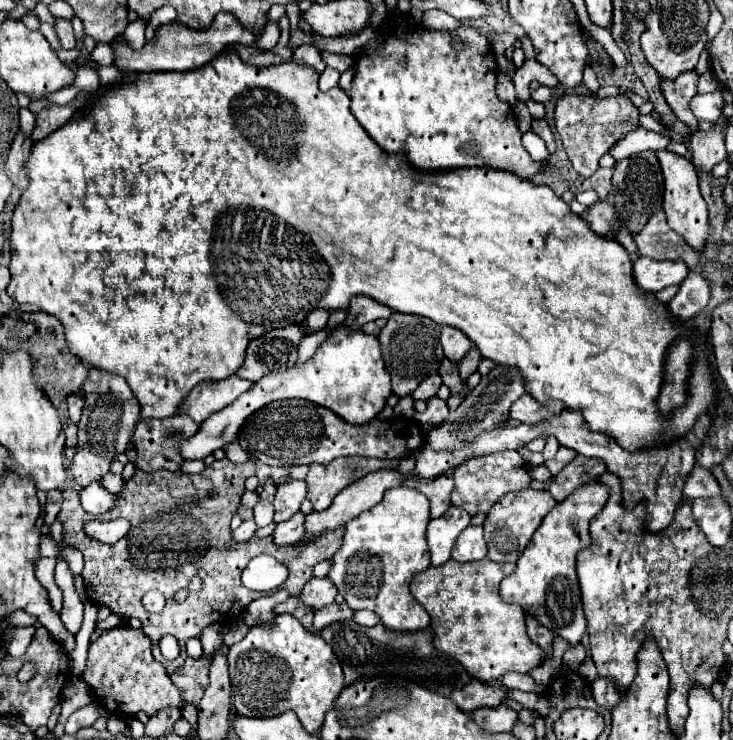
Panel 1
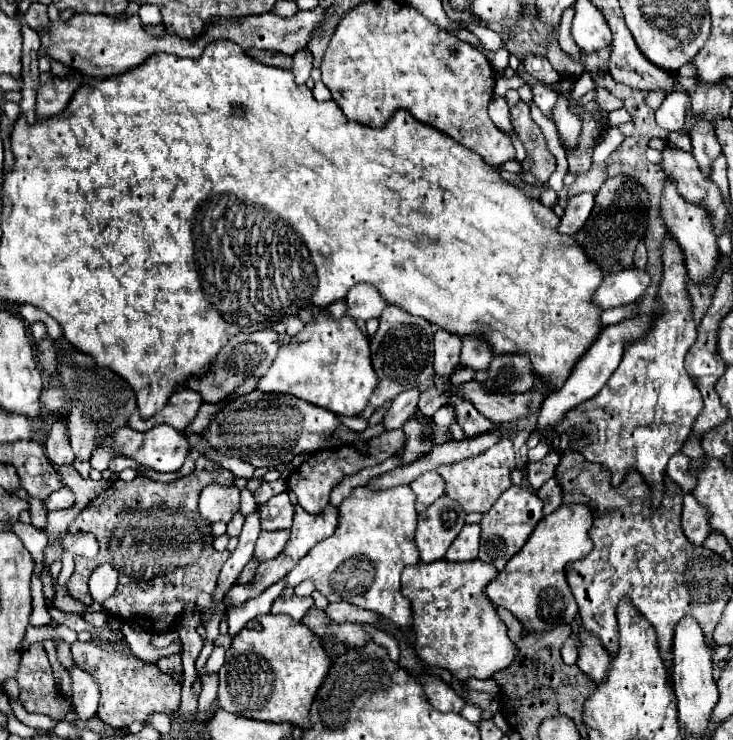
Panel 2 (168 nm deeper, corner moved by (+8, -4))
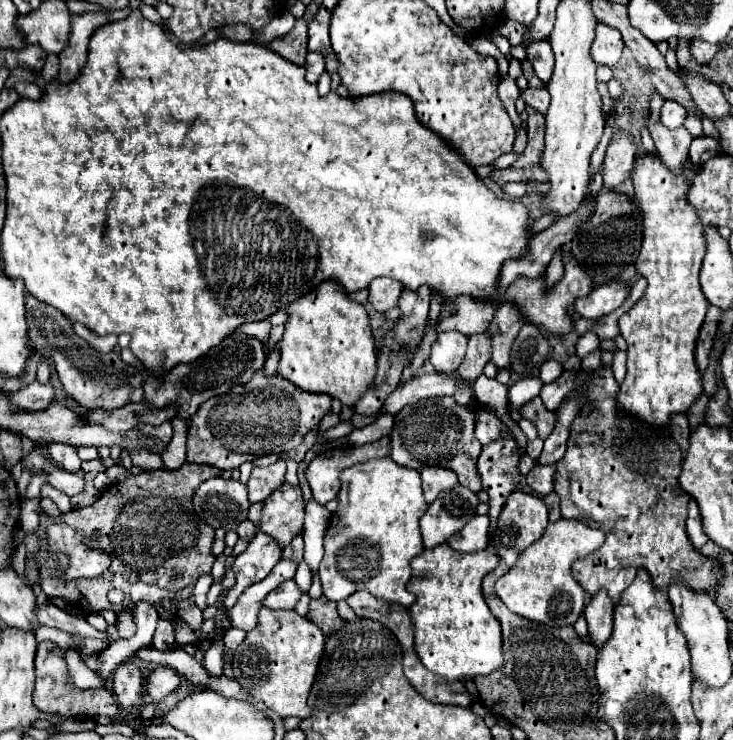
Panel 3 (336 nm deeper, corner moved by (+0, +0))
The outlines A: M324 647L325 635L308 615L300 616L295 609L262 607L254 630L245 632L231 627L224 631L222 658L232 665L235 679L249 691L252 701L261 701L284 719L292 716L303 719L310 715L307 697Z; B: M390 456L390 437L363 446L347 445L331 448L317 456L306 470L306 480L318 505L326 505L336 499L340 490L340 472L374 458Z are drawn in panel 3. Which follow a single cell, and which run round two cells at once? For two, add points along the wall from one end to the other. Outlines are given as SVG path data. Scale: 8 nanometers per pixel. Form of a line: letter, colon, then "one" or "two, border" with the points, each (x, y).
A: two, border (246, 632), (244, 638), (235, 649), (231, 663)
B: one

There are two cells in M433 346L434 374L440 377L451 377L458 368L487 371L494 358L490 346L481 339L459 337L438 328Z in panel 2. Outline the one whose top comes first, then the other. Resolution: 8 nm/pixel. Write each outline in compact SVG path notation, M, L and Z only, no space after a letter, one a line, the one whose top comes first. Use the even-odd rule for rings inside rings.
M437 328L433 346L434 374L440 377L451 377L453 372L459 368L462 337Z
M462 337L459 368L487 371L493 358L494 354L487 343L473 337Z

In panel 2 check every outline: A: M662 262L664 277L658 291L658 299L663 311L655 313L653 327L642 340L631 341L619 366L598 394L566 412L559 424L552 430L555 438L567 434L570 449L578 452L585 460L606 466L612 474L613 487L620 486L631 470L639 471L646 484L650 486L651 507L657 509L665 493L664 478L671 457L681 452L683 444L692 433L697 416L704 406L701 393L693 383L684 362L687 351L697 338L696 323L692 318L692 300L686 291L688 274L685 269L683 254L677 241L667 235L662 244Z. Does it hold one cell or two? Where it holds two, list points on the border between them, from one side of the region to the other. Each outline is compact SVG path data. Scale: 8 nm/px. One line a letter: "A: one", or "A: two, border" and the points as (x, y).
A: one

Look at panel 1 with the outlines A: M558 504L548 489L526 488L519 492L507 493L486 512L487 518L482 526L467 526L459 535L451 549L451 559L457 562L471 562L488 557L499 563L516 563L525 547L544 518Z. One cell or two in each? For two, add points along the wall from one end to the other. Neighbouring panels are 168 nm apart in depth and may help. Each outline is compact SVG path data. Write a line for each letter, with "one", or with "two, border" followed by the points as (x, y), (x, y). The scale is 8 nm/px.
A: two, border (482, 525), (484, 541), (487, 556)

